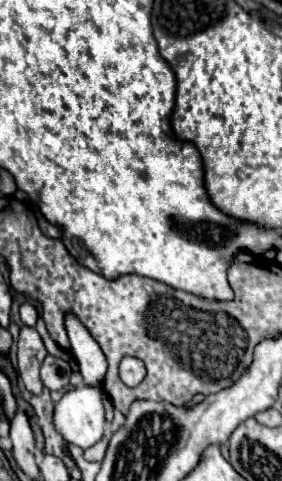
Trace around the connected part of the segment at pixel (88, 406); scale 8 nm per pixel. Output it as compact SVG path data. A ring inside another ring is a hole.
M92 386L68 390L54 406L54 428L68 444L94 446L106 430L100 390Z

